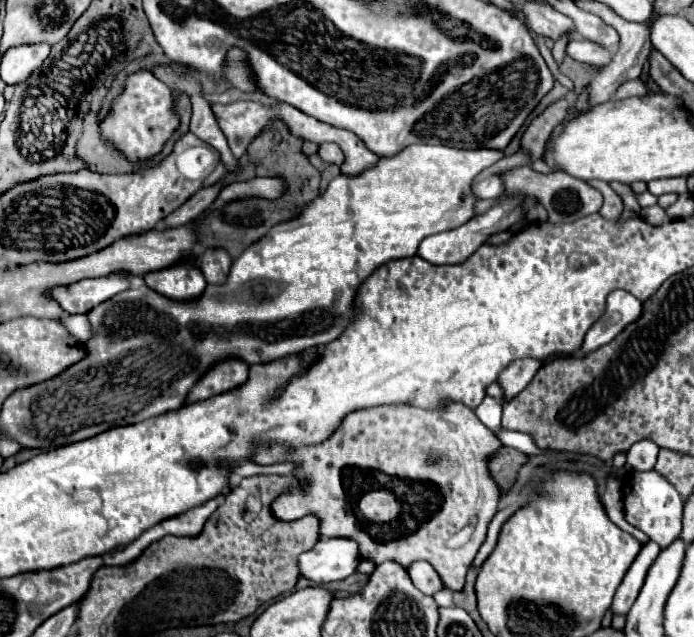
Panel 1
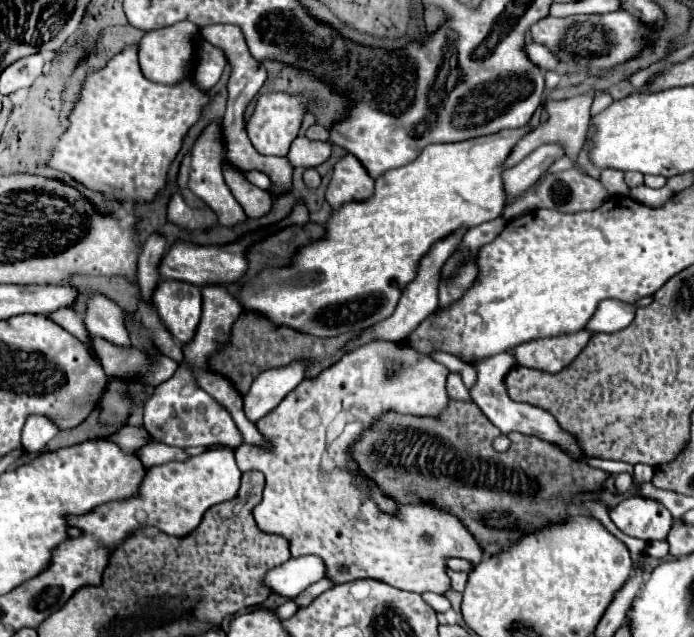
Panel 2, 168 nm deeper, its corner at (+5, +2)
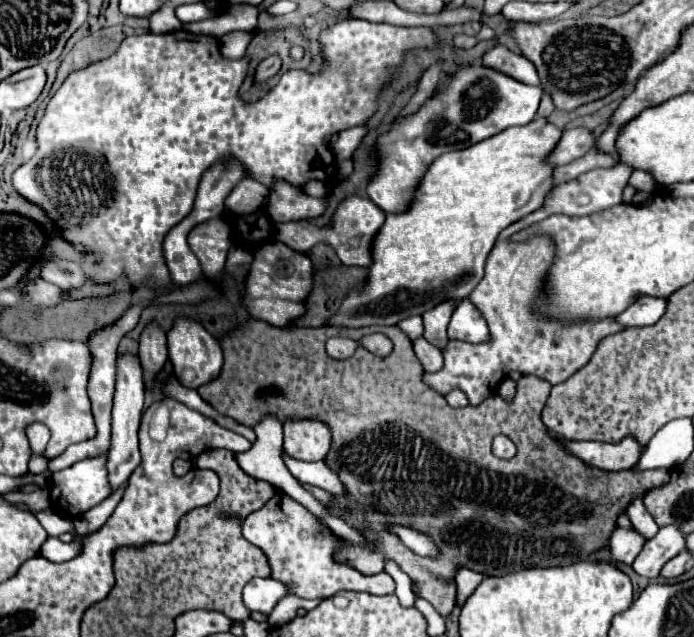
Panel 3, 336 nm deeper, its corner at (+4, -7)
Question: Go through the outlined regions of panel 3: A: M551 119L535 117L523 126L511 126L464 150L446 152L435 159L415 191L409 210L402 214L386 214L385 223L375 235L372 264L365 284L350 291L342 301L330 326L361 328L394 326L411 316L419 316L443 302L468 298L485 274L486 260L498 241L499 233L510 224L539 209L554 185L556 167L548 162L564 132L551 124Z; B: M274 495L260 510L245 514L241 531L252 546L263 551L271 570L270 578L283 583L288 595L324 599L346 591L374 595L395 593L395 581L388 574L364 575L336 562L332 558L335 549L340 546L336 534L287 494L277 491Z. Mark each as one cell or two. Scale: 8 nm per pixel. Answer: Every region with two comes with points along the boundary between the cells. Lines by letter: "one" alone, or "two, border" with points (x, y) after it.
A: one
B: one

